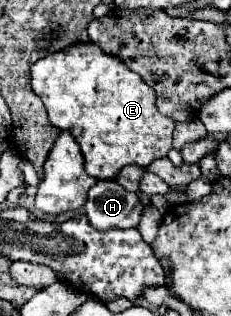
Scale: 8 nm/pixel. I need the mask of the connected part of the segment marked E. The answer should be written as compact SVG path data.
M89 42L85 46L71 46L61 54L49 54L49 58L39 60L31 66L31 86L33 92L43 100L51 126L59 130L69 130L79 144L85 170L89 176L99 180L113 180L121 172L121 168L129 164L149 166L157 158L165 158L171 150L171 138L175 130L175 122L163 116L155 106L153 88L141 82L139 74L133 74L125 64L109 58L97 44Z

